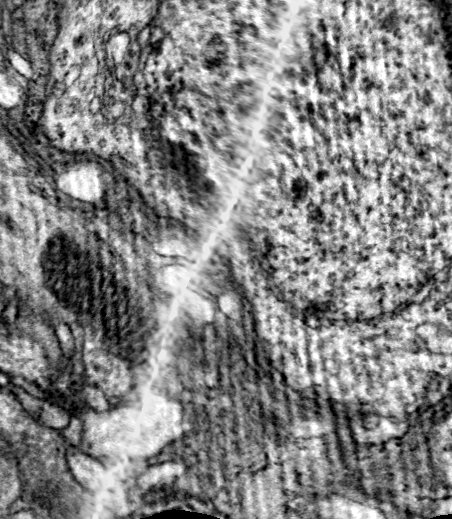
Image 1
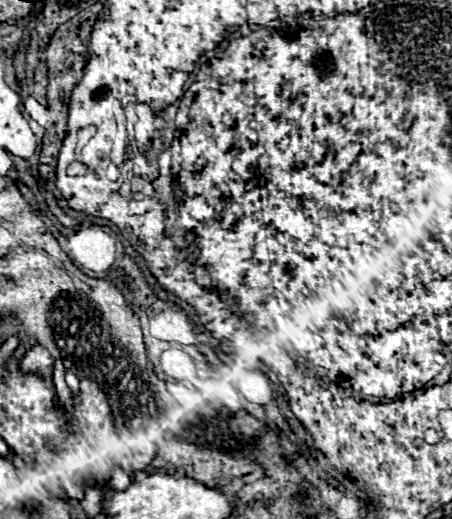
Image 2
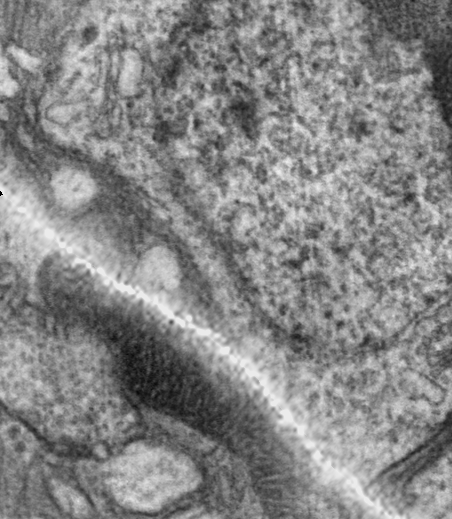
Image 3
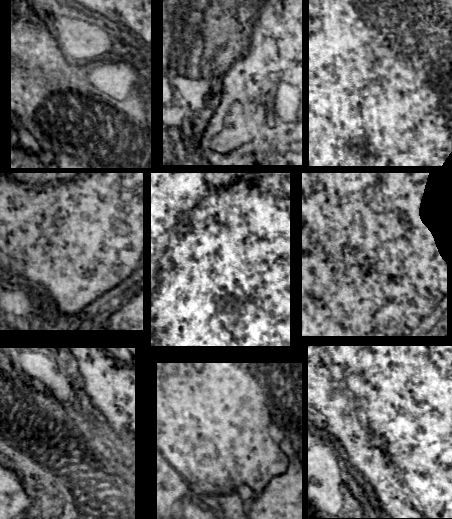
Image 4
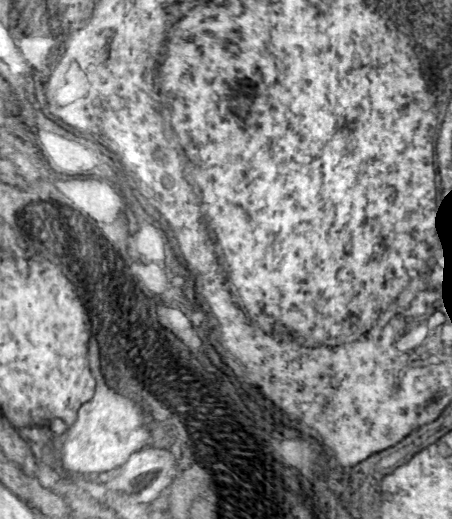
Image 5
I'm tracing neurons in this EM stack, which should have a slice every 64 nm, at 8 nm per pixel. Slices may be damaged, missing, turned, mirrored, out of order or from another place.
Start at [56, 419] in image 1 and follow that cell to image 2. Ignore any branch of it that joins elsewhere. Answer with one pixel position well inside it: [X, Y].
[72, 485]

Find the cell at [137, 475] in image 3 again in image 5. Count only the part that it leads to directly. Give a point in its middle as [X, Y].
[106, 433]

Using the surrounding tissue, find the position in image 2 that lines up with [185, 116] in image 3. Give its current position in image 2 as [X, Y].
[201, 175]

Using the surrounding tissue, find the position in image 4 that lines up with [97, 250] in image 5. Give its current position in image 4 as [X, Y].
[124, 129]

